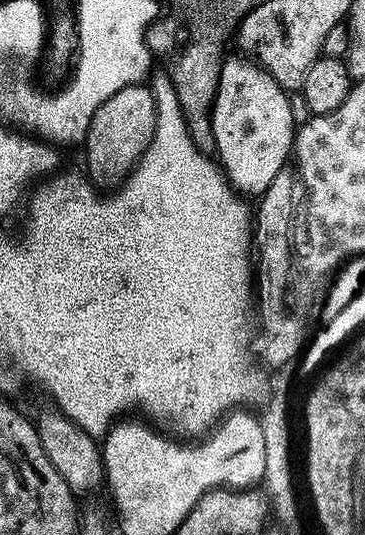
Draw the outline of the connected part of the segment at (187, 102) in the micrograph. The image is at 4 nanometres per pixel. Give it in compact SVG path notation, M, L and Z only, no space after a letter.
M199 36L180 50L179 57L171 68L170 87L177 94L177 102L183 107L189 138L193 138L195 145L204 154L215 152L215 135L211 129L211 107L215 105L215 95L224 59L223 44L217 37Z

